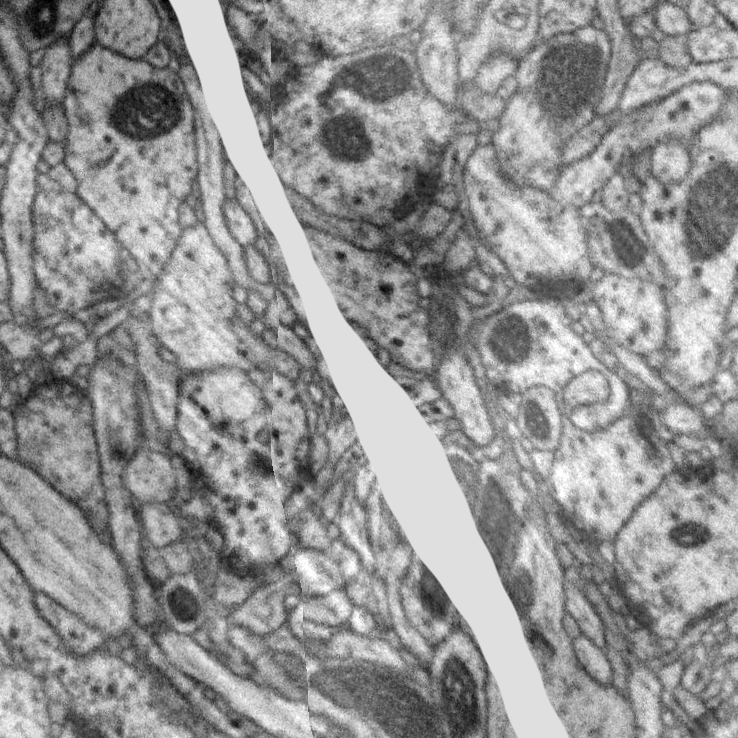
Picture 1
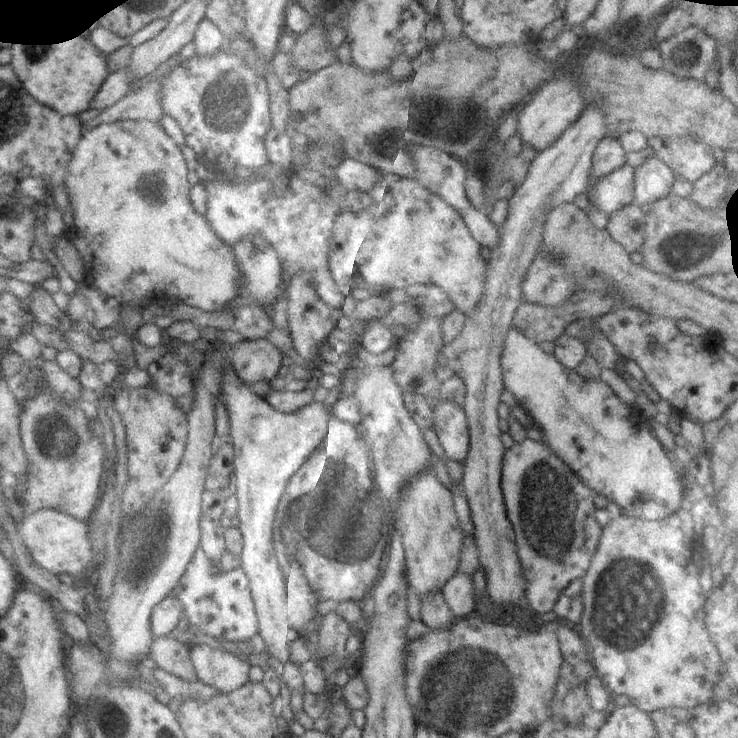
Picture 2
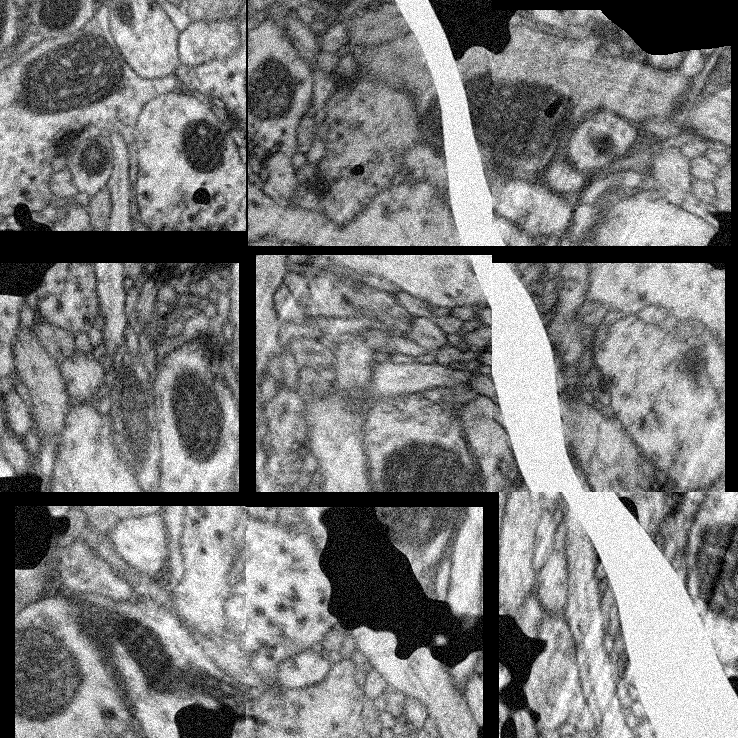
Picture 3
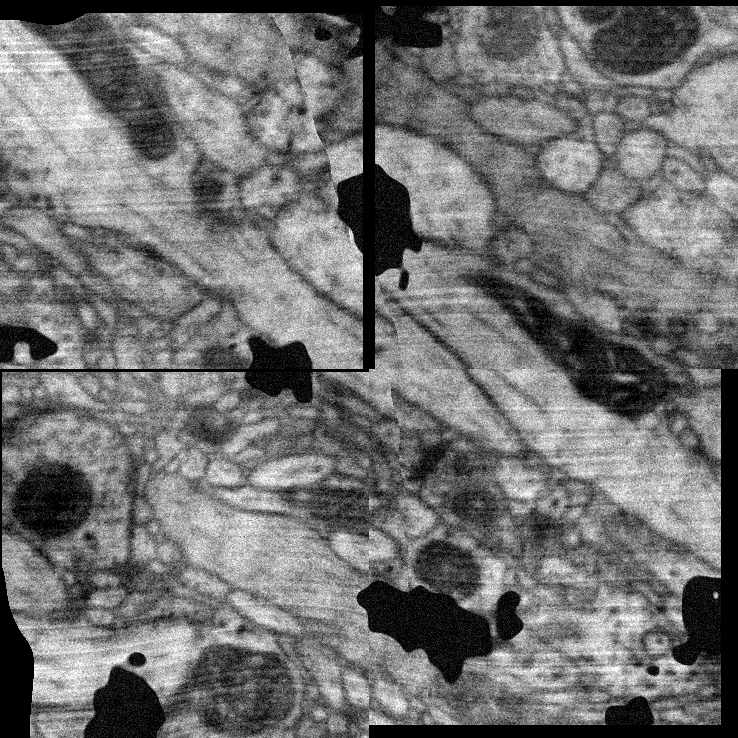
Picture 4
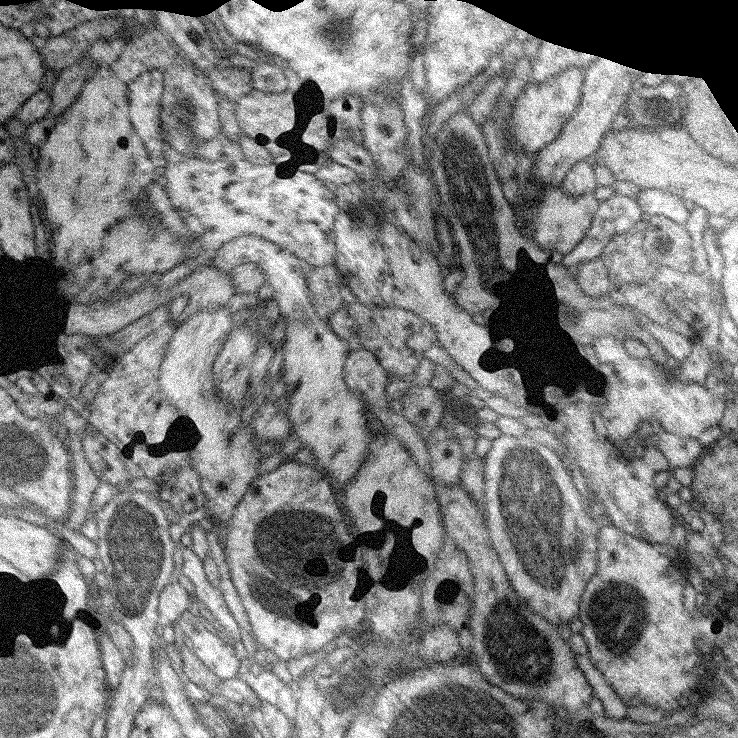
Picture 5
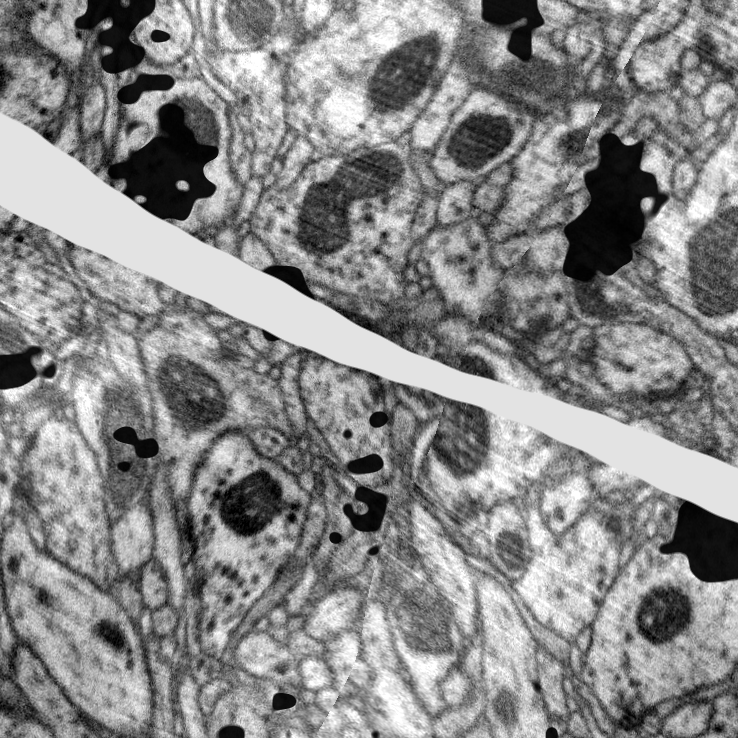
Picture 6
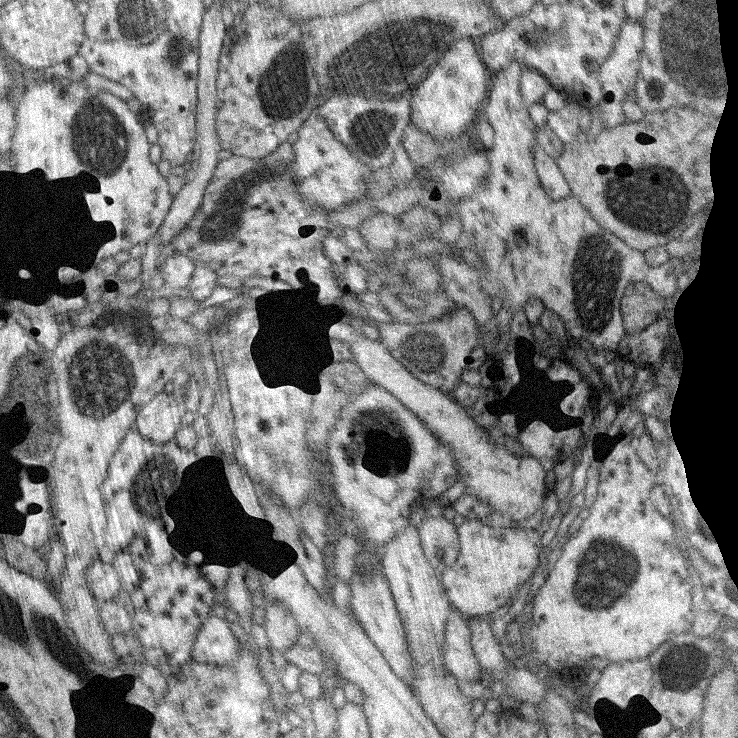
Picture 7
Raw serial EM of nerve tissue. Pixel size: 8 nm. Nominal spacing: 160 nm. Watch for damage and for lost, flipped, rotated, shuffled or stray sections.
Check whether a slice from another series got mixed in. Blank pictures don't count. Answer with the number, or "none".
4

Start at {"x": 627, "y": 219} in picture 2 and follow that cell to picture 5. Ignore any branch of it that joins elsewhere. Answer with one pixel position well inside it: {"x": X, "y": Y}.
{"x": 592, "y": 277}

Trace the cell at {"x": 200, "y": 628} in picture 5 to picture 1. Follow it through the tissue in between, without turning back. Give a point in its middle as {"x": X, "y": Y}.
{"x": 311, "y": 572}

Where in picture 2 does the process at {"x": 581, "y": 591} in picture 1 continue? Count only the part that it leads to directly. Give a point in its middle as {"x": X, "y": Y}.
{"x": 435, "y": 612}

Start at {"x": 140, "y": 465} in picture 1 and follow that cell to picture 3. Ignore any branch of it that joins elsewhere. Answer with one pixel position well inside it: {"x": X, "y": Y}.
{"x": 141, "y": 541}

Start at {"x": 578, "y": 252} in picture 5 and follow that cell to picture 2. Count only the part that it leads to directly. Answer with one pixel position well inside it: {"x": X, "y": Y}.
{"x": 654, "y": 179}

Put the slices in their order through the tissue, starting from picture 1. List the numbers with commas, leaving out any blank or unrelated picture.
1, 6, 7, 3, 2, 5

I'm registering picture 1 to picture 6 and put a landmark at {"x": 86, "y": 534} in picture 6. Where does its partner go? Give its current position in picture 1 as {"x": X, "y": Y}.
{"x": 80, "y": 470}

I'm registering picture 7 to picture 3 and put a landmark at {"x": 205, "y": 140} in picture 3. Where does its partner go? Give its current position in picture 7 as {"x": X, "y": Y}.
{"x": 105, "y": 132}

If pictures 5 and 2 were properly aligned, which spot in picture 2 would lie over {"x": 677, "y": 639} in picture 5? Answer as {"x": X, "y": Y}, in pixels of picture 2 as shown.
{"x": 681, "y": 620}

